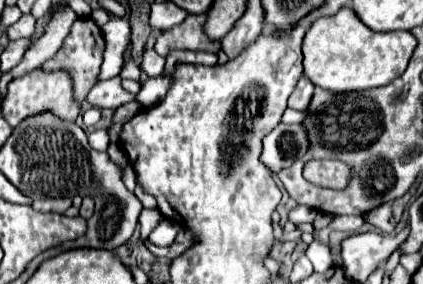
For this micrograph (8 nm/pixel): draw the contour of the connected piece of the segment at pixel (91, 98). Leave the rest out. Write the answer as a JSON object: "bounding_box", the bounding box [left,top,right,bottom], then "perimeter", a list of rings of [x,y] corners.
{"bounding_box":[88,76,134,110],"perimeter":[[[120,76],[110,78],[110,80],[100,80],[88,94],[88,102],[94,108],[112,108],[112,110],[116,110],[118,106],[122,106],[130,100],[134,100],[134,96],[120,86]]]}

